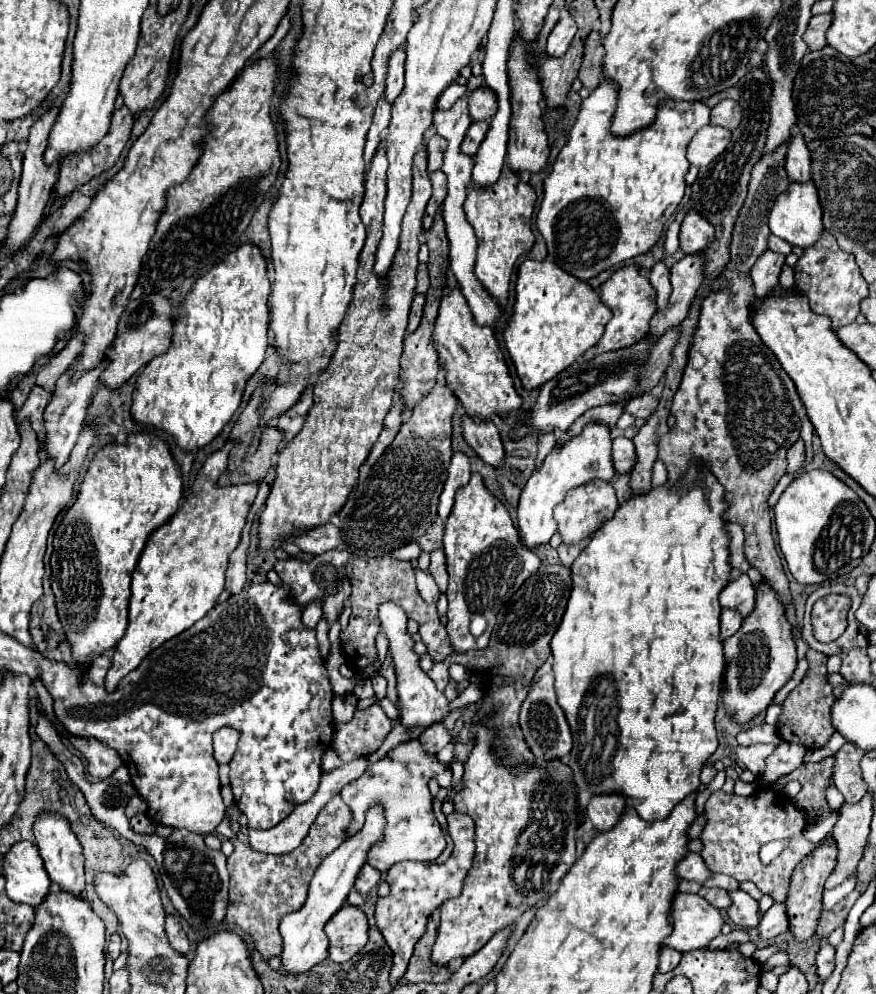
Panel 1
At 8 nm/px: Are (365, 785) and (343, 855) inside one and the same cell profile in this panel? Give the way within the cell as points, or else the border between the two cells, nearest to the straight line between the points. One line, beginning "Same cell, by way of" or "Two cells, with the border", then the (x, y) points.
Two cells, with the border (347, 835), (352, 835), (355, 831), (362, 829), (367, 807), (375, 806), (375, 803), (381, 802), (382, 806), (385, 806), (385, 815)

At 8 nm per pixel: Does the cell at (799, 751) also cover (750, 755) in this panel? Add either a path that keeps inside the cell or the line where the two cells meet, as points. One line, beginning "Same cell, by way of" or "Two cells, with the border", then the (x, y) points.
Two cells, with the border (760, 779), (766, 769), (766, 760), (770, 757), (770, 754), (774, 753), (774, 750), (777, 747)

